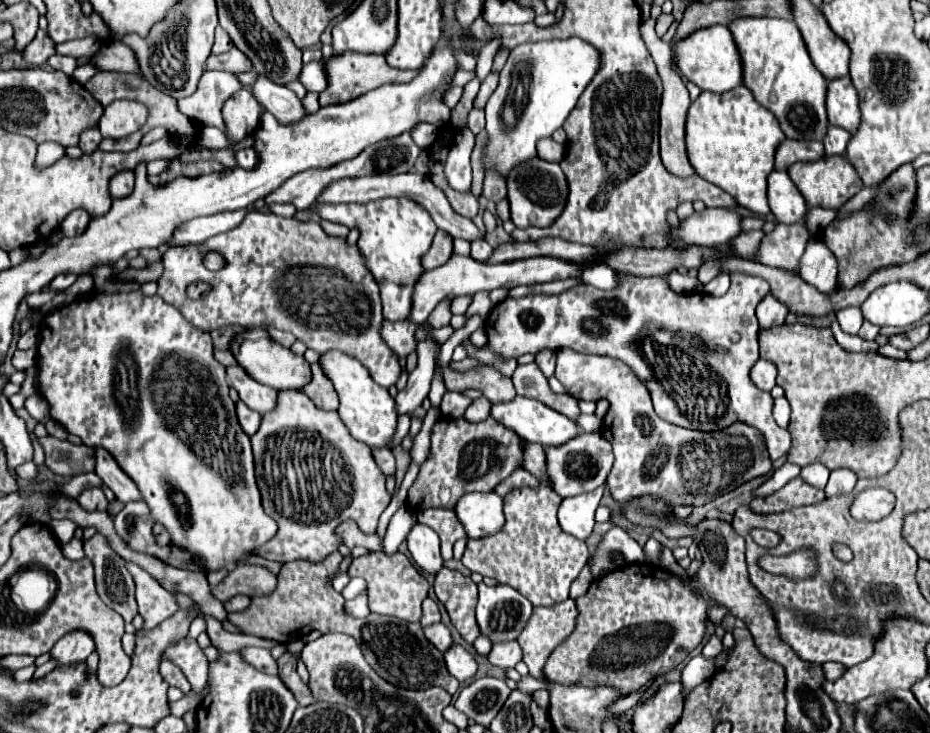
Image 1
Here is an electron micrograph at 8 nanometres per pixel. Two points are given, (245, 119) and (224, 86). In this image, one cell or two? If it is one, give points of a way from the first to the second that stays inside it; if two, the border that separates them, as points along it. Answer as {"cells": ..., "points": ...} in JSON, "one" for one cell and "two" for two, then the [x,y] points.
{"cells":"two","points":[[226,134],[227,127],[222,115],[223,104],[228,97],[231,97],[240,89],[247,89],[247,91],[251,92]]}

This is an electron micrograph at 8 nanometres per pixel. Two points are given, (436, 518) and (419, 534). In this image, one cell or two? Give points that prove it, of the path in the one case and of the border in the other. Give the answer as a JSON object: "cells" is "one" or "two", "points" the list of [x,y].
{"cells":"two","points":[[417,522],[423,523],[424,525],[427,525],[428,527],[431,527],[434,531],[436,531],[441,541],[441,556],[442,559],[445,561]]}

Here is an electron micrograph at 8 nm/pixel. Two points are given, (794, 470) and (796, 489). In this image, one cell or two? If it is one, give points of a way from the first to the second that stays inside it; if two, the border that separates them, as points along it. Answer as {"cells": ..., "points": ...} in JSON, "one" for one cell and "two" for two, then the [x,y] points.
{"cells":"two","points":[[753,498],[770,496],[786,485],[788,481],[800,476]]}

